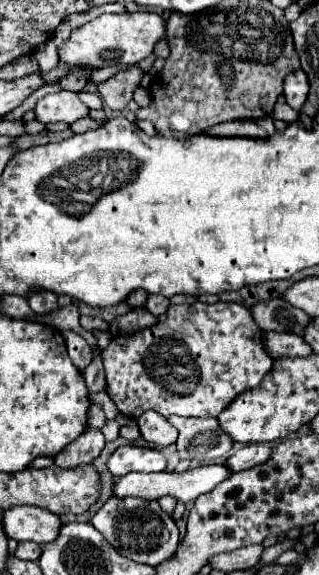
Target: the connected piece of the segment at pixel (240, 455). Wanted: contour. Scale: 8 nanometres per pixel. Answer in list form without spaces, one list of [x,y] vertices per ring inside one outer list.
[[[246,445],[228,459],[228,465],[232,471],[244,471],[256,465],[264,465],[268,457],[272,457],[272,449],[268,445]]]

